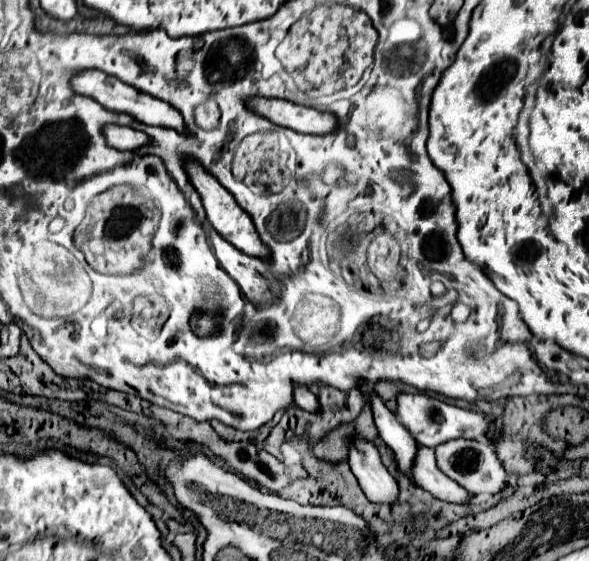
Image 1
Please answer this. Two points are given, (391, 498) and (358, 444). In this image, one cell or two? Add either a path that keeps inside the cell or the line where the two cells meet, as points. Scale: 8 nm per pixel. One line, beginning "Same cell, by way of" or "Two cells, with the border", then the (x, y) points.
Same cell, by way of (371, 454)

